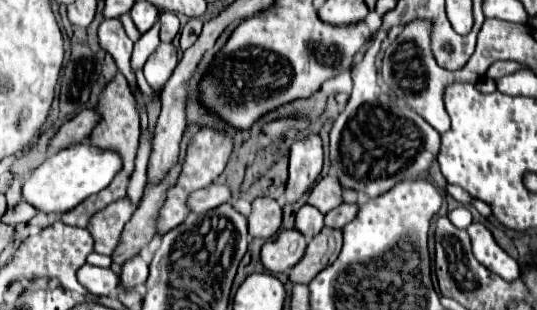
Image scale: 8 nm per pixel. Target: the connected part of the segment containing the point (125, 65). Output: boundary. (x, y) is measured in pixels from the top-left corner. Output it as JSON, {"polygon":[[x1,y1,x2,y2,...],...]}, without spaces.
{"polygon":[[111,18,111,20,101,22,101,26,99,26,99,44,101,44,101,48,105,48,115,58,123,76,131,84,135,84,135,78,131,78,133,72,131,72,131,66,129,66,129,58,131,58,131,52,133,52,133,42,125,34,125,28,123,28,119,18]]}

